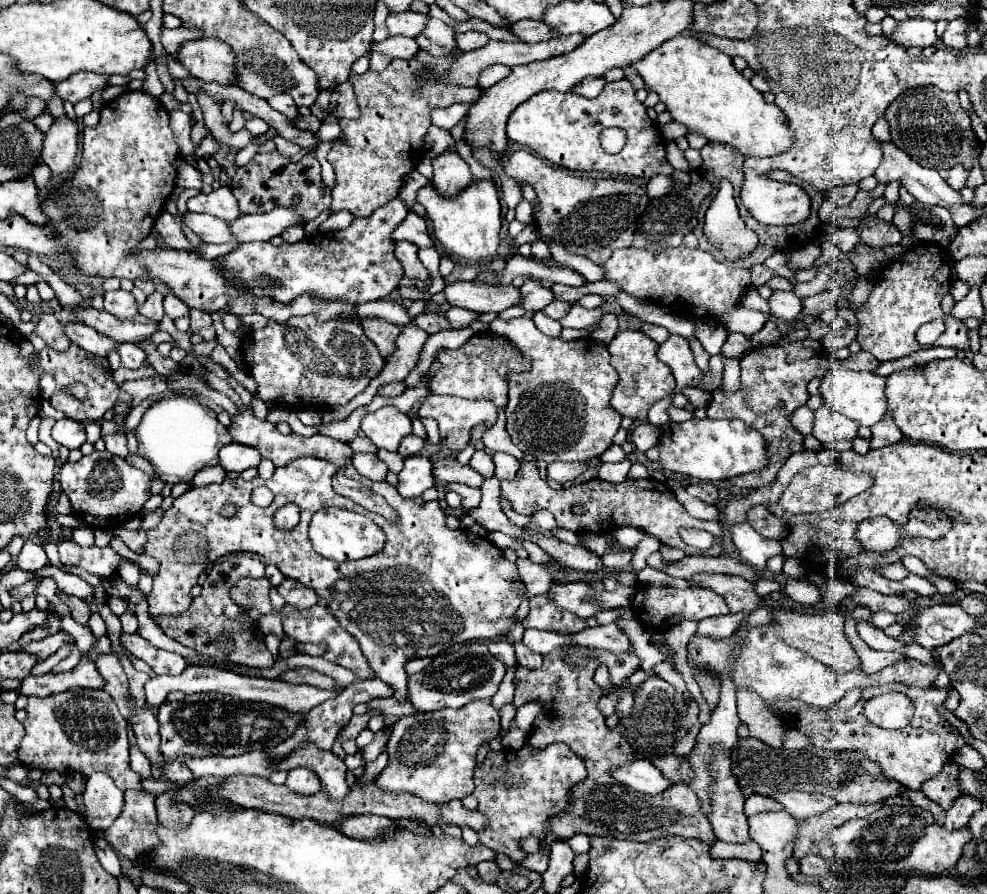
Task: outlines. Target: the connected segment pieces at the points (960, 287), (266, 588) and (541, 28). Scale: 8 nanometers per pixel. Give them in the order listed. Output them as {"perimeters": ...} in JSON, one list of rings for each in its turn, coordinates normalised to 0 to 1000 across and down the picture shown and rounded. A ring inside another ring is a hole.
{"perimeters":[[[[969,313],[965,315],[961,328],[965,329],[967,336],[973,337],[981,327],[983,327],[983,318],[979,318],[975,313]]],[[[243,647],[233,660],[233,669],[245,682],[259,680],[263,687],[276,687],[278,680],[273,668],[276,657],[272,647]],[[249,662],[253,662],[253,667],[249,667]]],[[[525,22],[515,34],[517,38],[521,38],[525,45],[531,45],[531,47],[549,47],[549,45],[555,45],[557,40],[563,40],[547,22]]]]}

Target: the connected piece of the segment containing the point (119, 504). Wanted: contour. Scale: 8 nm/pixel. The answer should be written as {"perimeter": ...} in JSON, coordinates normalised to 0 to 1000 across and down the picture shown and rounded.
{"perimeter":[[[109,503],[83,510],[81,517],[67,517],[59,528],[59,537],[71,557],[75,575],[95,591],[116,591],[132,582],[152,557],[152,532]]]}

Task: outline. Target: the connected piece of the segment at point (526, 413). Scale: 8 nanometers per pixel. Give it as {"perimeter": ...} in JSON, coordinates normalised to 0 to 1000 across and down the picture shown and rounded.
{"perimeter":[[[503,356],[496,360],[496,369],[519,380],[529,398],[537,403],[537,416],[517,416],[515,418],[515,454],[513,454],[513,481],[519,494],[529,503],[541,508],[545,515],[551,517],[592,517],[610,510],[622,494],[622,485],[628,479],[630,465],[618,454],[620,436],[626,427],[626,416],[618,407],[618,396],[610,383],[600,378],[571,383],[567,378],[553,376],[547,371],[539,358],[535,356],[521,356],[521,358],[507,358]]]}

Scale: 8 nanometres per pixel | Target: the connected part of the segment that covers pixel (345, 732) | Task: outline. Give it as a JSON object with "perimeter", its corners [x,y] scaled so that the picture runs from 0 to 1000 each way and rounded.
{"perimeter":[[[375,794],[375,796],[371,796],[371,799],[367,799],[367,801],[357,801],[357,805],[355,805],[351,812],[347,812],[347,817],[344,817],[344,828],[347,828],[347,830],[359,828],[359,826],[371,814],[373,803],[375,803],[377,799],[385,799],[385,796]]]}

